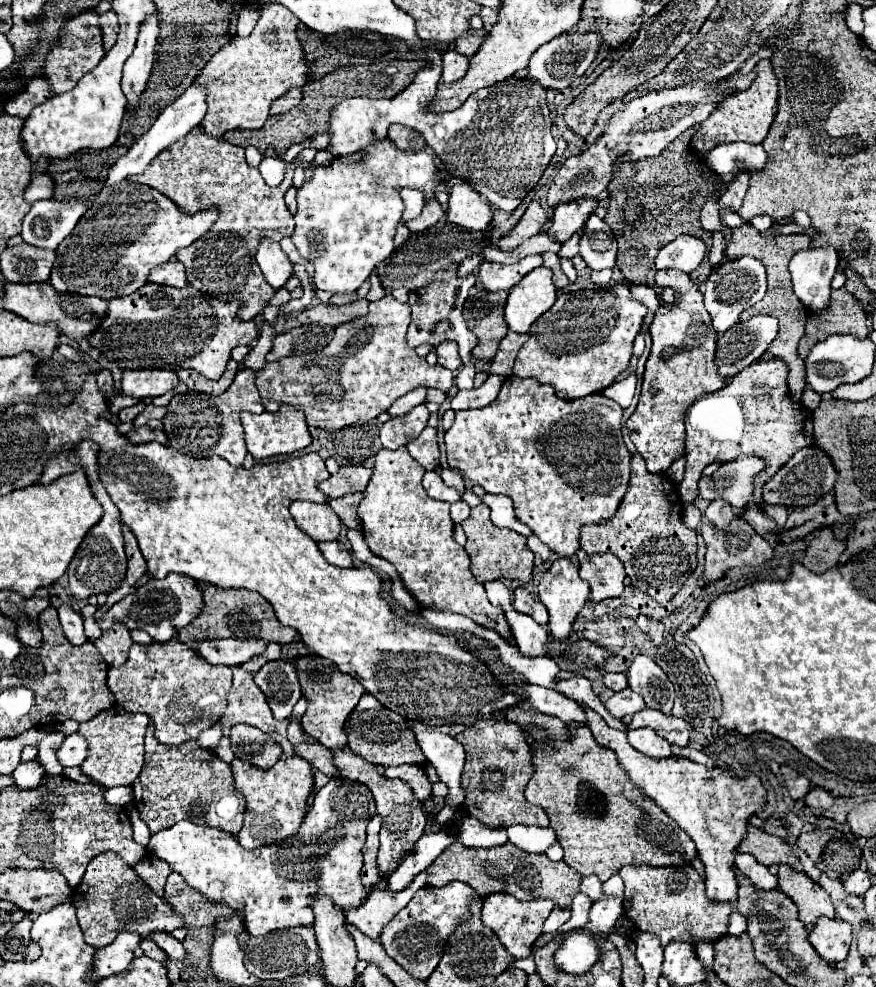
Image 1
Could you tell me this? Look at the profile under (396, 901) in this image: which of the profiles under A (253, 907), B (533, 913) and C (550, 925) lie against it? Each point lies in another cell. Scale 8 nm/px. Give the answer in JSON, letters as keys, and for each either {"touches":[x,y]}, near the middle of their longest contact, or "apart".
{"A":{"touches":[360,904]},"B":"apart","C":"apart"}

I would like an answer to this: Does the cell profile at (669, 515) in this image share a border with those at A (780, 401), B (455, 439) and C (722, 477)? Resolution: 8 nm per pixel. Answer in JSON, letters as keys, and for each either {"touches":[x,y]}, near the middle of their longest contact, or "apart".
{"A":{"touches":[678,495]},"B":{"touches":[615,511]},"C":"apart"}

